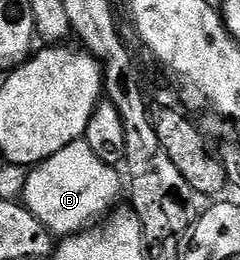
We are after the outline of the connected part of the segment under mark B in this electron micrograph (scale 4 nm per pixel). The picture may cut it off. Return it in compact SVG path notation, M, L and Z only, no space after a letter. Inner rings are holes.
M80 140L61 148L61 152L49 156L28 173L27 182L23 186L21 202L29 212L33 212L33 216L37 216L37 220L41 220L41 224L51 235L81 234L84 230L94 227L104 216L112 213L116 205L114 202L119 198L119 178L121 182L121 174L116 167L101 164L101 160L93 156L89 144Z

